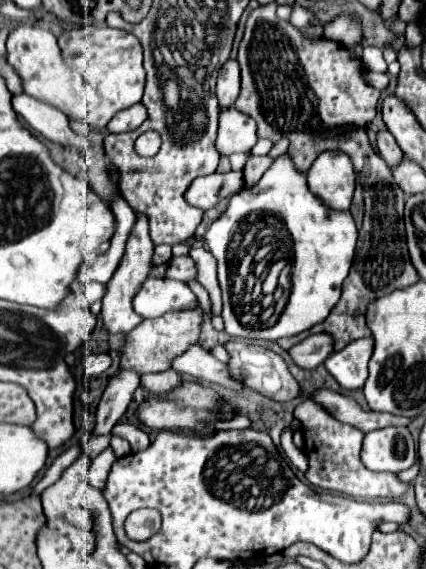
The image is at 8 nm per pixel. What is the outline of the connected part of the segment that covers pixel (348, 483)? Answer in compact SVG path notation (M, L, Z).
M306 398L304 402L300 402L294 410L294 416L302 424L304 454L308 458L306 478L310 484L324 488L324 490L340 492L346 496L354 496L354 498L396 500L396 498L402 498L410 490L410 484L402 482L396 474L372 472L372 470L364 468L364 464L360 460L360 444L364 440L364 434L358 428L352 428L350 424L336 420L326 408L322 408L312 398Z

